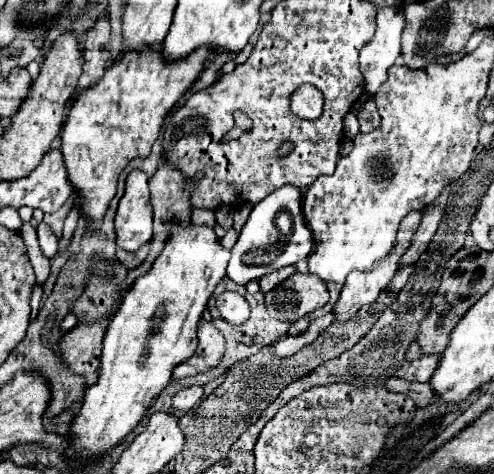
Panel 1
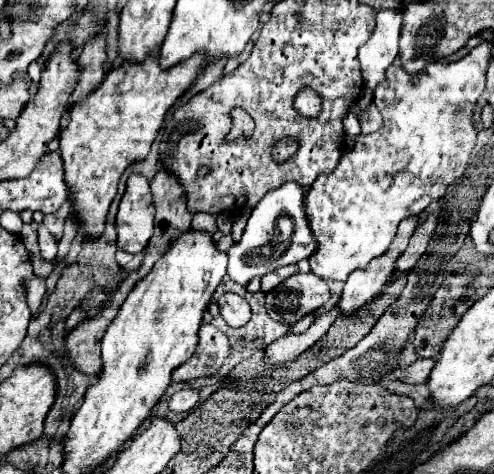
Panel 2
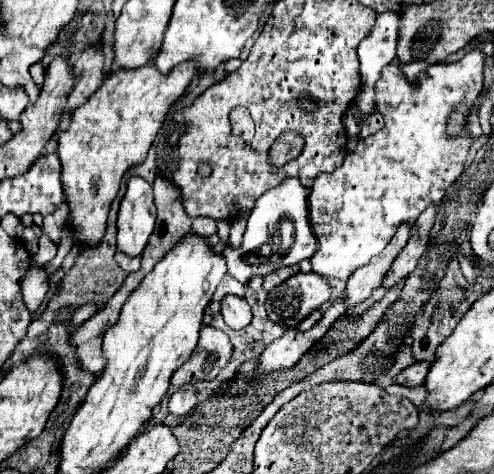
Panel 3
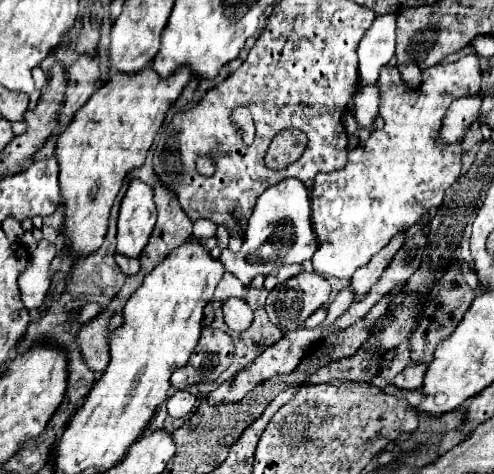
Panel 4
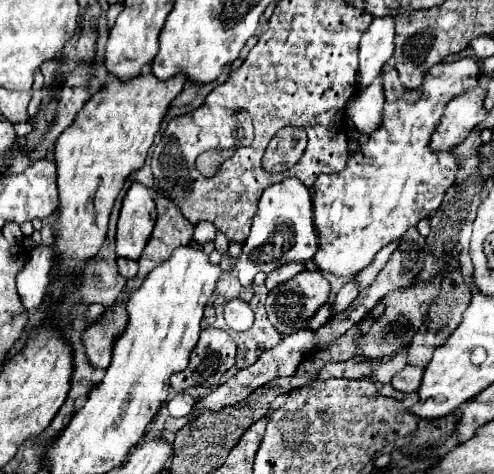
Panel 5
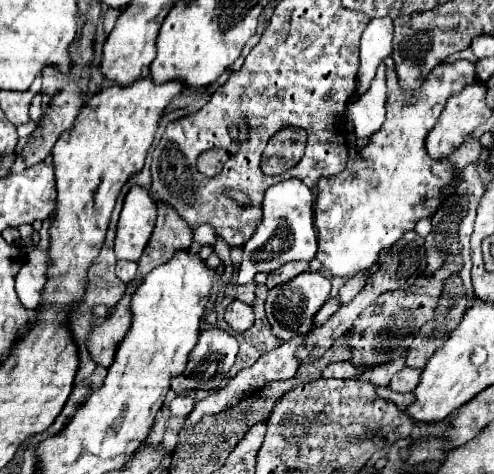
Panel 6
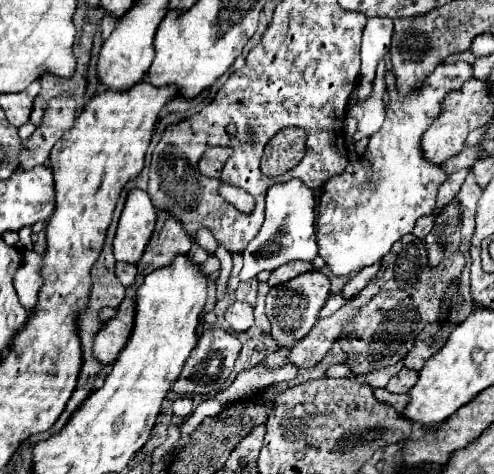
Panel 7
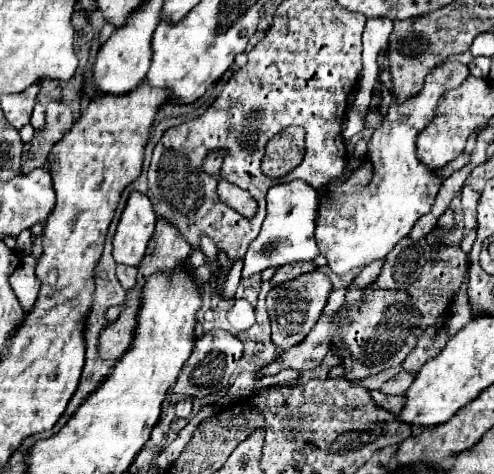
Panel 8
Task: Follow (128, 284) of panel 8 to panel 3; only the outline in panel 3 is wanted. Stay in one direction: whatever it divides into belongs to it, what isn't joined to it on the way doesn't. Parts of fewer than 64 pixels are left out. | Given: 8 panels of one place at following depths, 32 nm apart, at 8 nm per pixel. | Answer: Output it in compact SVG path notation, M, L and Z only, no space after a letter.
M118 252L118 254L116 254L116 262L118 262L118 266L120 266L126 274L136 272L136 270L140 268L140 256L132 258L132 256L124 256L122 252Z

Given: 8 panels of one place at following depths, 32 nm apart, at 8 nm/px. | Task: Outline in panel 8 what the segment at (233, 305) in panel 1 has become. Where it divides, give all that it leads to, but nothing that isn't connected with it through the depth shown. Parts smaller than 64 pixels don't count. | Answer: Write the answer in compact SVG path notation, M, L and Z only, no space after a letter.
M236 300L234 306L228 312L228 322L232 324L234 330L248 330L256 318L254 318L254 308L248 300Z

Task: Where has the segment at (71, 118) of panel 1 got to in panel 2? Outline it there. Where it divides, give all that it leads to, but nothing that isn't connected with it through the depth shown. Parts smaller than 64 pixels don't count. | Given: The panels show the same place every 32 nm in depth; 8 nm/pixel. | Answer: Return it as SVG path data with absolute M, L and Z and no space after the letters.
M196 54L170 70L162 70L158 66L158 58L148 58L144 64L124 64L106 74L102 84L88 94L88 98L80 104L76 104L70 110L70 122L60 132L60 156L64 162L64 182L68 186L68 198L72 200L72 214L82 224L88 238L100 238L104 232L106 214L110 208L110 202L114 200L118 192L118 182L124 170L138 160L144 160L150 152L150 146L166 118L166 112L172 108L172 104L186 92L186 88L192 84L196 74L202 70L204 56Z

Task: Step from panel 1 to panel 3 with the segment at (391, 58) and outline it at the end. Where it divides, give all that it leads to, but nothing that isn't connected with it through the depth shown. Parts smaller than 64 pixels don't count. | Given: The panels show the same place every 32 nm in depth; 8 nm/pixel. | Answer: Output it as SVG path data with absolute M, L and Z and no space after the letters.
M396 12L378 14L370 34L360 42L358 58L360 58L360 78L364 86L374 86L380 80L382 68L396 58L398 20L400 16Z

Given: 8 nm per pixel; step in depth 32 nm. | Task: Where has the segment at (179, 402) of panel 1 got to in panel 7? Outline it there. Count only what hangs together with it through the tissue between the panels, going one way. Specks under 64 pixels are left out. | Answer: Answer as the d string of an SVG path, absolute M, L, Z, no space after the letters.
M178 398L178 400L174 400L172 410L174 410L176 416L188 418L188 416L192 414L192 400L190 400L190 398Z

